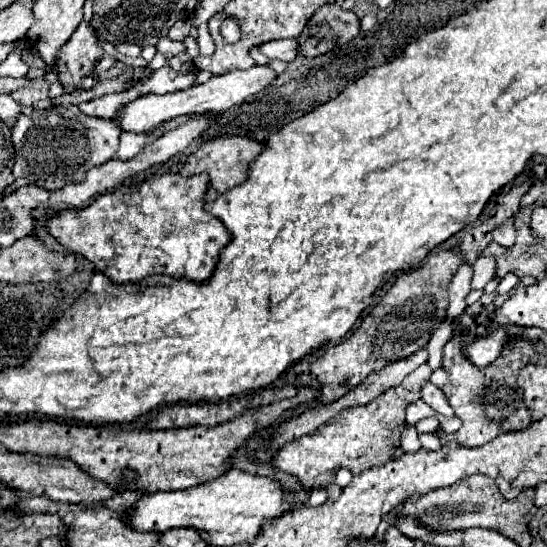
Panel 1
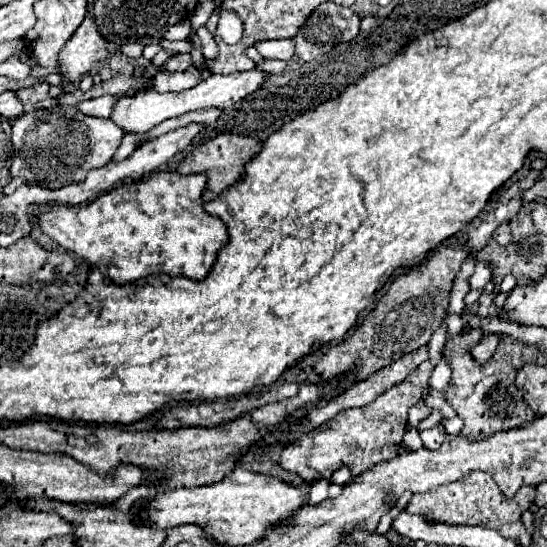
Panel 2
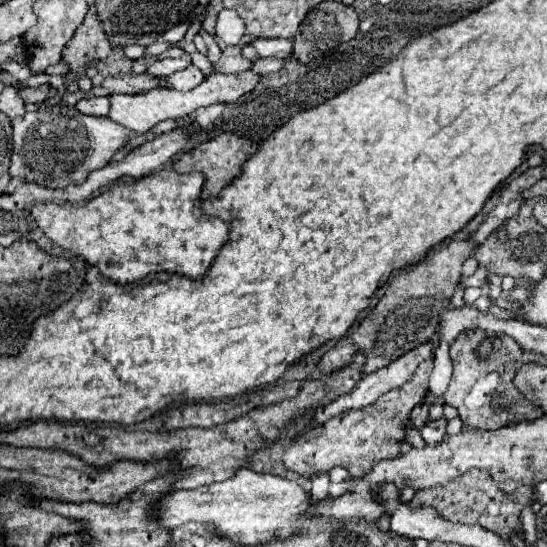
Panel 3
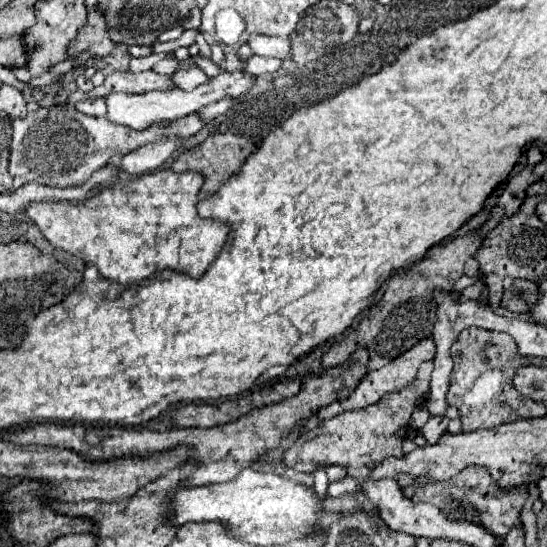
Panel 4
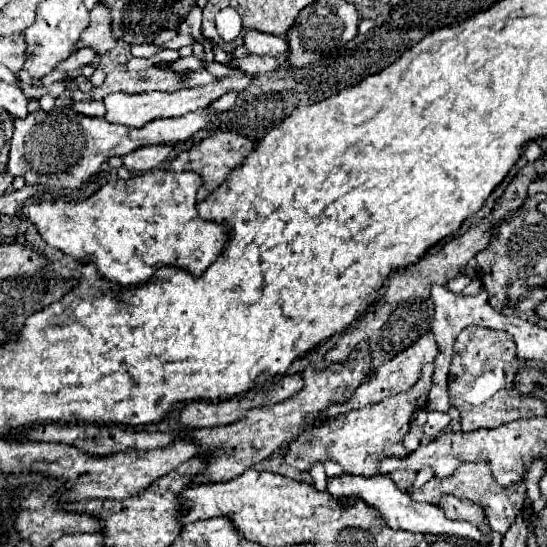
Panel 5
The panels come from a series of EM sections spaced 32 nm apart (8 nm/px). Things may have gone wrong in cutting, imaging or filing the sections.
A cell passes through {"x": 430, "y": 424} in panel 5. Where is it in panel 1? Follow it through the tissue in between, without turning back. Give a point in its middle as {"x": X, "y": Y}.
{"x": 430, "y": 442}

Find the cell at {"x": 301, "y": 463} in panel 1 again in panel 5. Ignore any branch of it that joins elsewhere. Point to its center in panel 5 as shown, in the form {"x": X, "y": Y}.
{"x": 358, "y": 440}

